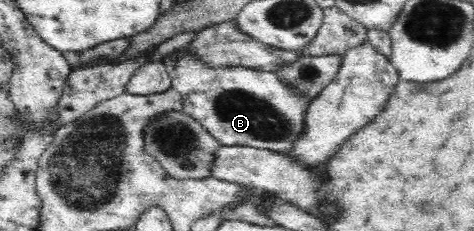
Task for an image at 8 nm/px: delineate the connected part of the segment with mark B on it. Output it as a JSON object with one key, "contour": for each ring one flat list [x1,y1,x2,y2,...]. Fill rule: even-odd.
{"contour":[[182,49,177,50,171,56,166,57,163,60,163,64,166,70,171,76,172,87,176,91,179,91,183,95,183,112,188,114,193,120,196,120,221,144,228,147,238,147,238,146,249,146,253,148,262,148,275,151,276,153,286,153,290,154,295,150,295,145,300,142,300,139,306,134,306,114,307,108,310,107,311,102,313,102,313,97,301,92,295,85,287,83,279,77,275,72,262,72,262,71,251,71,247,68,236,67,236,68,223,68,223,69,209,69,199,63,199,61,189,57,184,54],[173,60,180,60,177,65,173,65]]}

